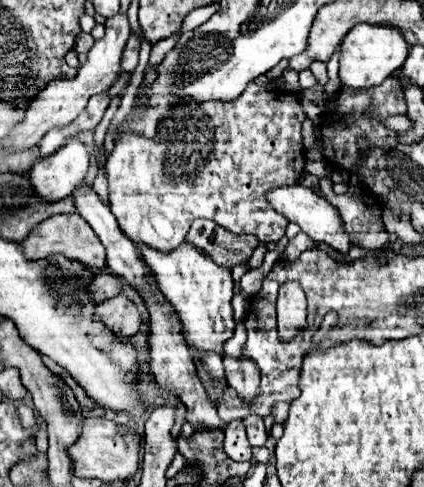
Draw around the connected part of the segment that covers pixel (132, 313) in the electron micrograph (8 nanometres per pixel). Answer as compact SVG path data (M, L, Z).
M123 294L113 296L111 300L105 300L103 304L97 304L95 314L101 318L101 322L107 324L109 330L113 330L117 336L133 336L143 326L141 312L137 306Z

